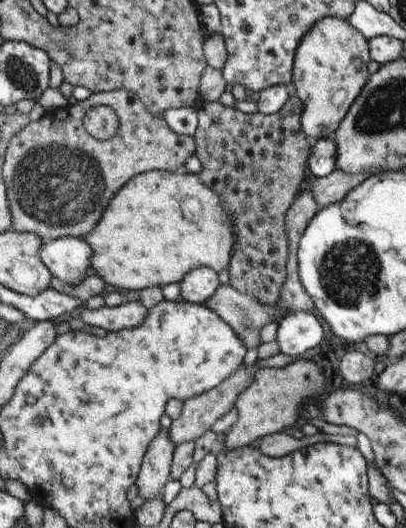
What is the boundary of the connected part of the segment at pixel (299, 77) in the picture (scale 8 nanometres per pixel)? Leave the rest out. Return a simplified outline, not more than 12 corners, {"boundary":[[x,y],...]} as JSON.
{"boundary":[[323,18],[295,50],[293,90],[313,142],[367,84],[369,42]]}

